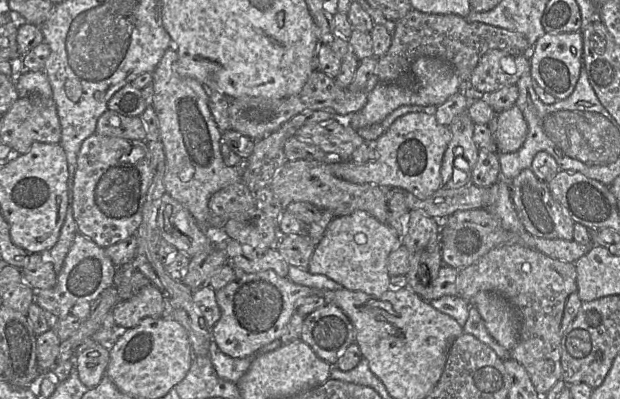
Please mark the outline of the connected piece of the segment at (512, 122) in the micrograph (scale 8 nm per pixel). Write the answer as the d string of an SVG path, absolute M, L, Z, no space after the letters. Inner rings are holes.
M517 105L496 114L495 141L499 153L518 151L527 134L527 122Z

